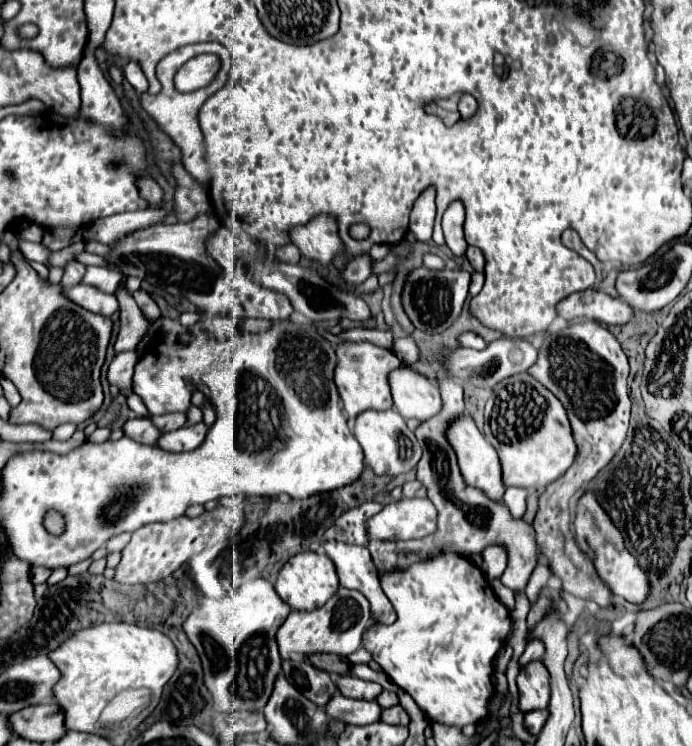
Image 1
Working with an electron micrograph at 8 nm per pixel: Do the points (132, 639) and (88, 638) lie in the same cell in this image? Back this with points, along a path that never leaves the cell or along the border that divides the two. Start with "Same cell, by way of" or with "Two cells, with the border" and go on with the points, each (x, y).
Same cell, by way of (110, 645)

